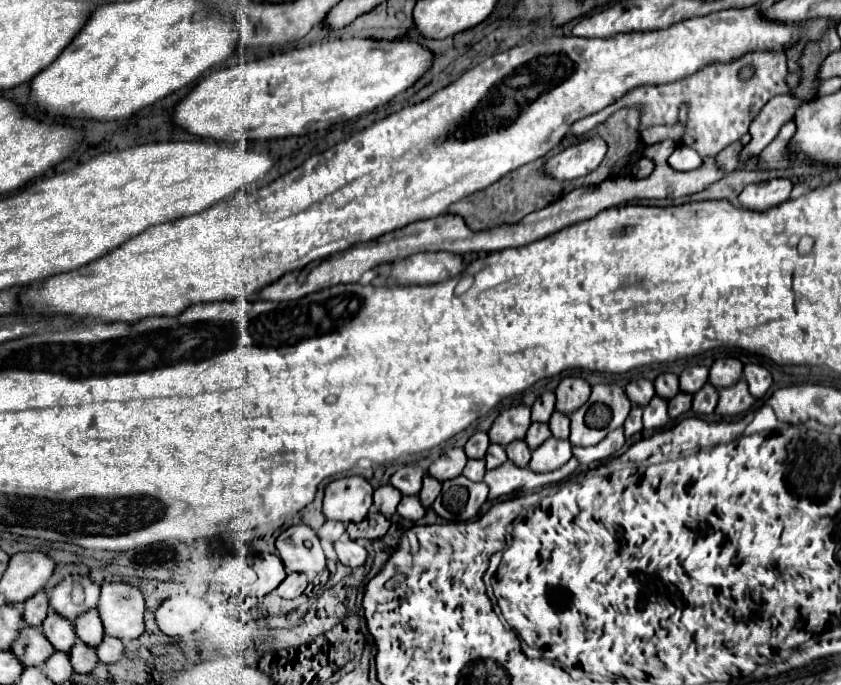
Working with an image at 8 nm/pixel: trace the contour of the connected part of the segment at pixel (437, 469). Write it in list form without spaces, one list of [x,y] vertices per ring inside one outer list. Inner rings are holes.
[[[452,448],[446,454],[442,454],[436,462],[430,464],[428,476],[436,478],[436,480],[442,480],[442,482],[452,480],[452,478],[462,474],[466,462],[468,462],[468,458],[466,458],[464,450],[462,448]]]

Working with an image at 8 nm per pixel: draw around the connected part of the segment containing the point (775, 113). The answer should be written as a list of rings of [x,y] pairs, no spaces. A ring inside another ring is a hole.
[[[790,92],[768,100],[768,104],[760,110],[760,114],[754,118],[754,122],[750,126],[752,142],[748,146],[744,146],[744,150],[740,154],[740,162],[744,162],[744,158],[750,152],[754,152],[754,154],[762,152],[766,148],[766,144],[770,144],[776,138],[780,128],[788,120],[794,120],[794,114],[800,108],[800,104],[802,104],[802,100]]]

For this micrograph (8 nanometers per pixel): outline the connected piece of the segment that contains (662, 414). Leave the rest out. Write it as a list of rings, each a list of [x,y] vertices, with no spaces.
[[[654,396],[650,404],[644,408],[644,428],[646,430],[660,430],[668,424],[670,416],[666,410],[666,402],[660,396]]]

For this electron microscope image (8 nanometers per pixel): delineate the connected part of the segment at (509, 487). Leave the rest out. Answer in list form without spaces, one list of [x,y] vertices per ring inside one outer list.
[[[572,458],[570,462],[566,462],[562,468],[554,470],[554,472],[536,474],[530,468],[518,468],[508,460],[500,468],[488,470],[484,476],[484,482],[490,488],[490,500],[496,500],[500,496],[508,496],[508,494],[514,494],[520,490],[534,490],[538,486],[560,482],[560,480],[568,478],[576,468],[578,468],[578,460]]]

